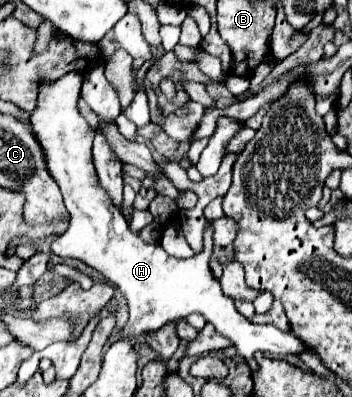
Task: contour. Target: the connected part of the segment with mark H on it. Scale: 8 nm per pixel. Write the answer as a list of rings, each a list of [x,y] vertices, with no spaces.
[[[68,72],[66,76],[52,82],[42,80],[38,84],[36,108],[30,112],[30,128],[38,144],[42,144],[46,168],[58,184],[64,206],[70,214],[68,230],[50,242],[52,254],[60,258],[76,258],[114,282],[114,286],[128,300],[130,308],[130,320],[122,330],[124,336],[142,336],[150,330],[162,328],[168,322],[184,320],[188,314],[198,312],[222,336],[234,342],[236,350],[246,358],[252,372],[258,369],[253,358],[256,350],[272,356],[298,356],[306,352],[306,344],[296,338],[294,332],[282,332],[276,326],[252,324],[234,308],[234,300],[222,294],[218,280],[208,268],[208,258],[212,254],[210,222],[204,228],[204,252],[196,254],[194,258],[174,258],[166,254],[160,244],[144,244],[138,234],[130,232],[120,208],[112,204],[110,196],[106,196],[104,188],[98,184],[98,174],[94,172],[92,164],[92,140],[96,132],[78,110],[80,88],[82,76],[78,72]]]

